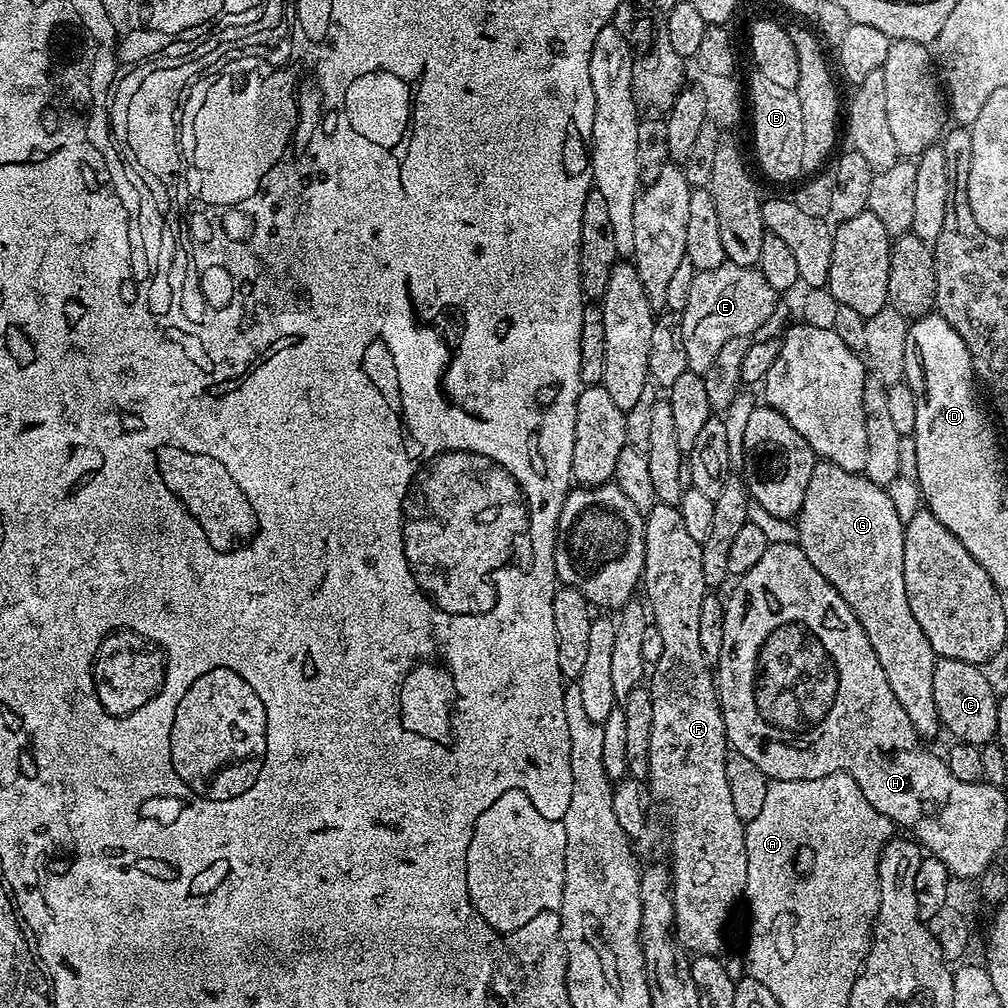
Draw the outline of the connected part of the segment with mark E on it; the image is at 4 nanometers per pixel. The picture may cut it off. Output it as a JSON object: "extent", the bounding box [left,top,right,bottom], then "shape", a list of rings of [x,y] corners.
{"extent":[680,262,778,374],"shape":[[[726,262],[718,266],[718,270],[697,272],[690,284],[690,302],[686,302],[686,310],[680,317],[682,334],[686,338],[688,370],[701,374],[710,370],[725,342],[730,342],[730,338],[756,334],[777,305],[778,294],[774,286],[762,278],[759,267],[747,268]]]}

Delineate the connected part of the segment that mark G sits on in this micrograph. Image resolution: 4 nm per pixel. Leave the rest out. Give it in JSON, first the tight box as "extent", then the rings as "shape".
{"extent":[794,462,942,738],"shape":[[[817,462],[814,474],[810,474],[810,486],[806,486],[802,510],[794,521],[800,532],[800,549],[806,558],[810,558],[810,562],[814,562],[818,574],[822,574],[822,578],[826,578],[826,582],[830,582],[830,586],[842,594],[846,606],[850,606],[858,618],[862,630],[866,630],[866,638],[870,638],[870,646],[874,646],[874,654],[878,654],[878,662],[882,662],[882,670],[886,670],[886,682],[890,682],[894,698],[898,698],[910,722],[914,722],[914,730],[918,730],[918,734],[925,738],[931,738],[936,731],[939,733],[942,725],[938,706],[934,706],[934,666],[938,657],[907,601],[903,577],[906,522],[898,518],[894,511],[894,502],[890,502],[888,489],[878,487],[859,472],[847,472],[842,470],[842,466]]]}

